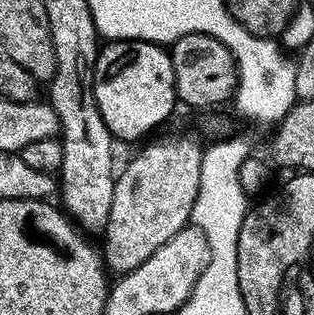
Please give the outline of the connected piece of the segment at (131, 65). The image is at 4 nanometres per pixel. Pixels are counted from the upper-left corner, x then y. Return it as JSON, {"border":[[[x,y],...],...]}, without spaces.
{"border":[[[110,40],[93,64],[93,93],[107,130],[118,141],[137,140],[157,128],[178,103],[168,51],[146,40]]]}

